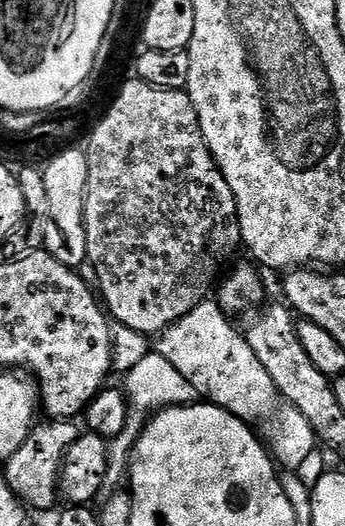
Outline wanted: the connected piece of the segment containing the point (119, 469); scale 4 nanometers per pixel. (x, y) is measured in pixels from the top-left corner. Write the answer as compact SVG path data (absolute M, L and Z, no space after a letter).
M156 350L149 351L149 354L142 358L134 368L125 373L123 380L125 382L122 382L122 386L130 406L125 429L108 444L109 464L105 484L106 488L110 490L123 485L135 443L142 436L143 430L146 429L153 416L165 408L185 407L187 404L197 403L200 398L196 388L180 374L177 368L172 365L172 362L164 358Z

